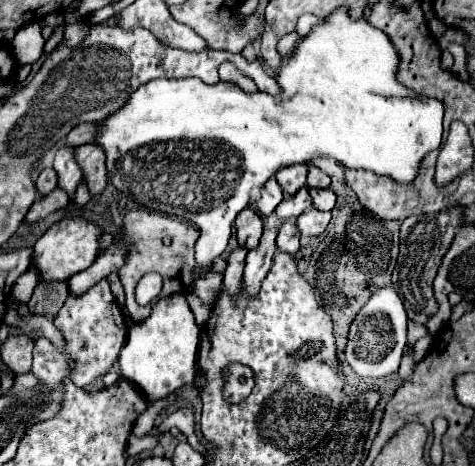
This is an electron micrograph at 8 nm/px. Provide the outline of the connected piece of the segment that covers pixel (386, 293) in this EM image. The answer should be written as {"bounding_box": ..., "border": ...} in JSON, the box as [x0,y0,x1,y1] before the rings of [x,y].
{"bounding_box":[345,285,407,379],"border":[[[393,285],[381,287],[369,297],[369,301],[361,307],[361,311],[351,323],[345,347],[345,361],[361,377],[379,379],[391,375],[399,369],[401,353],[407,343],[405,335],[407,335],[407,313],[403,301]]]}

